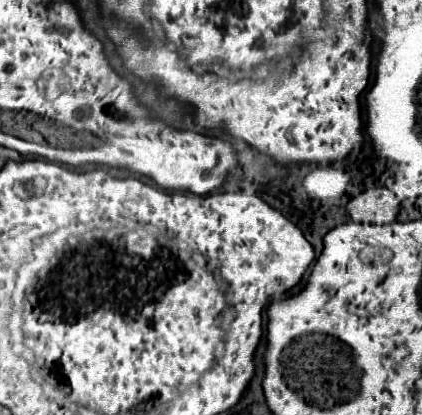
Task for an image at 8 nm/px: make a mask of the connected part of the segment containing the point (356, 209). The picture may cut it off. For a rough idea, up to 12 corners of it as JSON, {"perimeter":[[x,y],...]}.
{"perimeter":[[371,188],[345,204],[351,222],[389,224],[399,200]]}

